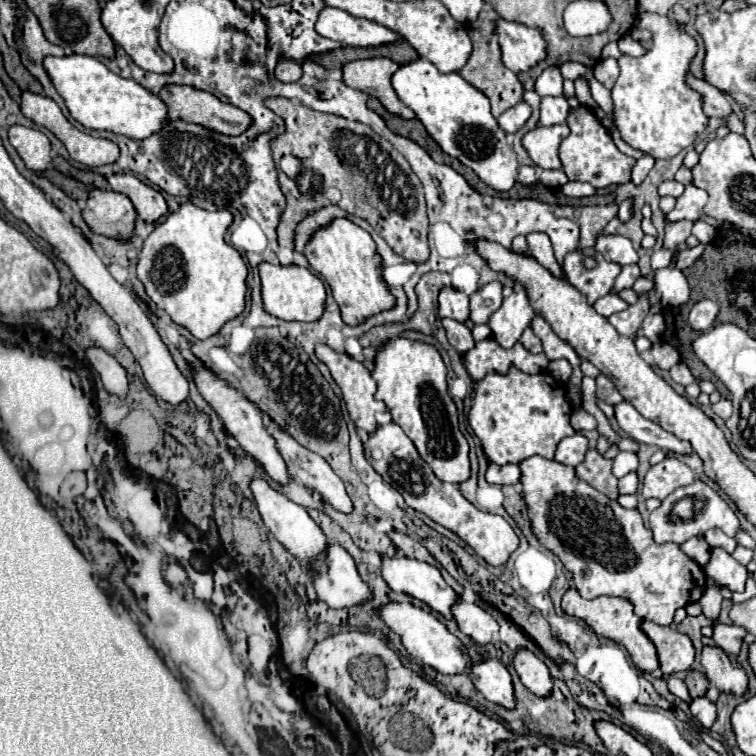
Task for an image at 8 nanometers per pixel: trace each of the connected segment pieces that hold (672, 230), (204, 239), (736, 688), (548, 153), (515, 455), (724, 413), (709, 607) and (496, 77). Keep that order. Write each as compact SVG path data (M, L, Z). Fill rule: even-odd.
M680 221L680 223L666 223L666 237L664 237L664 247L666 249L676 249L676 245L684 243L690 237L692 221Z
M192 201L180 205L178 211L170 213L144 241L138 261L138 279L142 281L148 297L164 309L174 323L186 327L196 339L208 339L216 335L224 323L236 319L246 307L246 277L248 267L240 253L224 241L226 229L232 225L234 215L226 209L206 211L196 207Z
M704 647L702 667L710 685L714 685L720 693L742 697L748 691L748 677L744 669L732 667L728 655L720 647Z
M538 125L534 131L528 131L522 139L530 159L542 167L542 169L562 169L560 157L558 157L558 147L560 141L570 133L568 125L552 125L544 127Z
M510 365L508 373L490 373L476 383L468 421L492 463L520 465L532 455L554 459L558 443L576 433L570 425L572 411L562 381L556 381L548 371L528 375Z
M720 399L716 405L712 405L712 411L718 415L718 417L722 417L724 421L732 415L732 401L728 401L728 399Z
M708 585L706 591L704 591L704 599L700 599L698 603L702 605L702 613L704 613L708 619L716 619L718 613L720 613L720 603L722 603L720 589L714 587L714 585Z
M482 11L478 15L476 21L472 21L468 25L468 35L472 39L472 45L474 45L474 51L472 51L472 59L468 59L466 67L460 71L460 75L472 83L474 87L478 87L480 91L484 91L492 103L492 115L494 117L500 117L506 109L518 105L522 101L522 95L524 95L524 87L518 79L516 73L508 71L502 63L502 55L500 55L500 45L498 45L498 35L496 35L496 21L498 21L498 15L496 11Z

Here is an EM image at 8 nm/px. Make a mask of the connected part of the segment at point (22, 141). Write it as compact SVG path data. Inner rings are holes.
M12 125L8 135L10 135L10 145L18 151L28 169L44 171L50 165L52 161L50 141L42 131L22 125Z

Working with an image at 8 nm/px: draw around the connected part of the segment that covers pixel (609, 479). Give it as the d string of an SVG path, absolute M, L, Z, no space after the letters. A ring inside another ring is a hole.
M590 449L586 459L576 467L576 475L592 485L594 489L602 491L610 499L618 499L618 481L612 473L612 461L604 459L596 449Z

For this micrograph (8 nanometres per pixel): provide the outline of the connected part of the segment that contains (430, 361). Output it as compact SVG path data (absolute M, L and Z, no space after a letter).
M396 337L378 351L372 377L378 383L376 399L386 403L392 421L414 441L434 475L446 483L464 483L470 477L470 447L458 427L458 411L448 395L446 365L440 353L432 345Z

